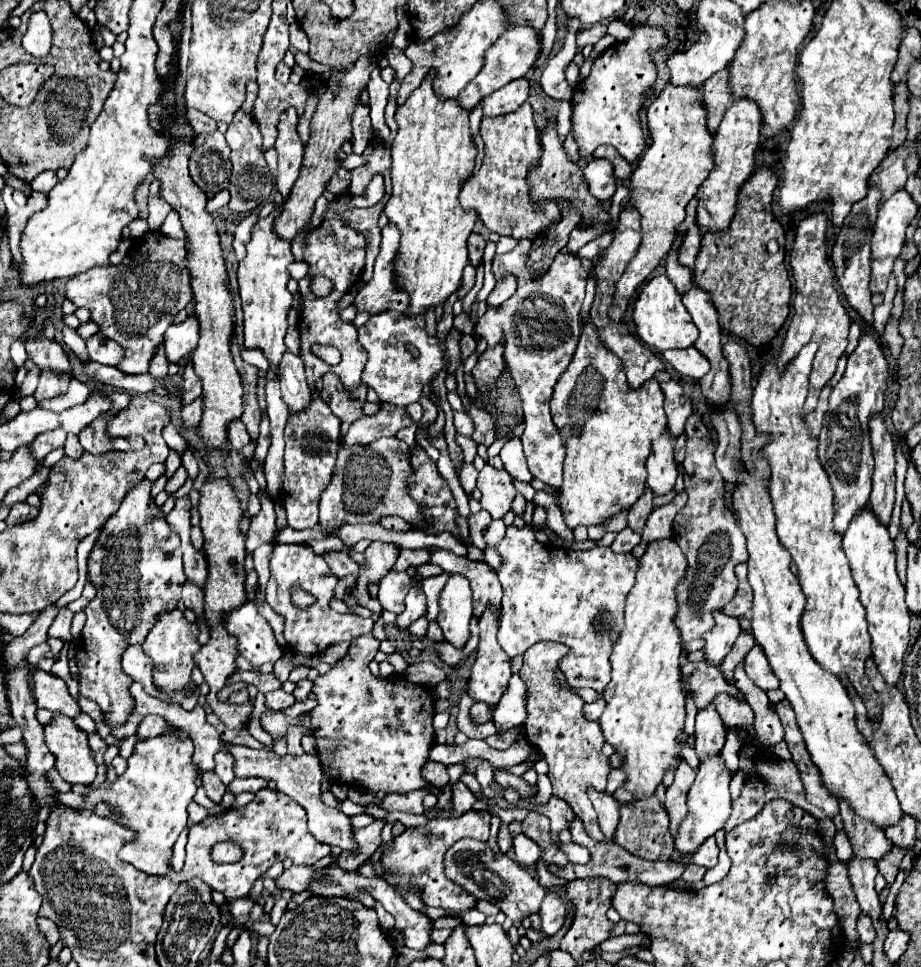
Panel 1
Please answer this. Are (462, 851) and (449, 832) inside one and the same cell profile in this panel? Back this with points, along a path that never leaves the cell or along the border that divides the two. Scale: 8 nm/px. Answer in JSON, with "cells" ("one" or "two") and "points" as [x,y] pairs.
{"cells":"two","points":[[445,873],[445,856],[448,852],[448,849],[452,848],[452,845],[455,845],[458,841],[467,838],[477,839],[481,842],[488,840]]}

